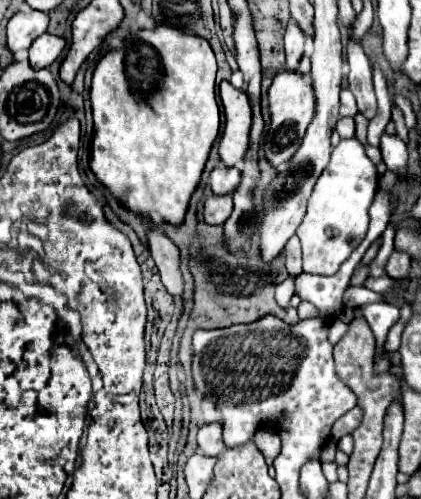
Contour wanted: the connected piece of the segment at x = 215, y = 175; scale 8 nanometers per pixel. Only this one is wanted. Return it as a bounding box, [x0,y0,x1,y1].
[210,168,242,194]

